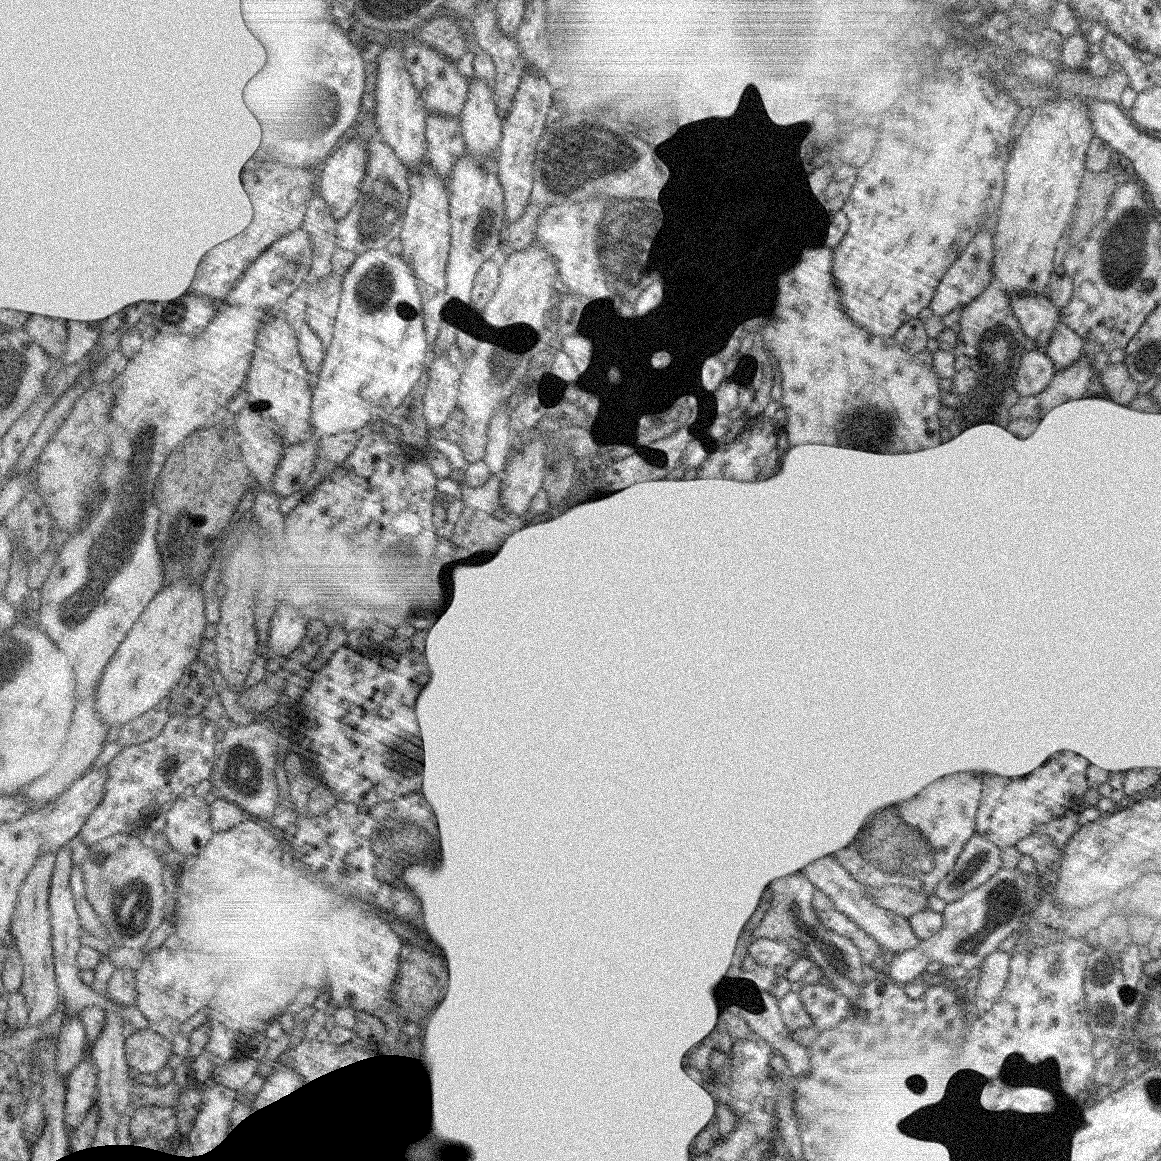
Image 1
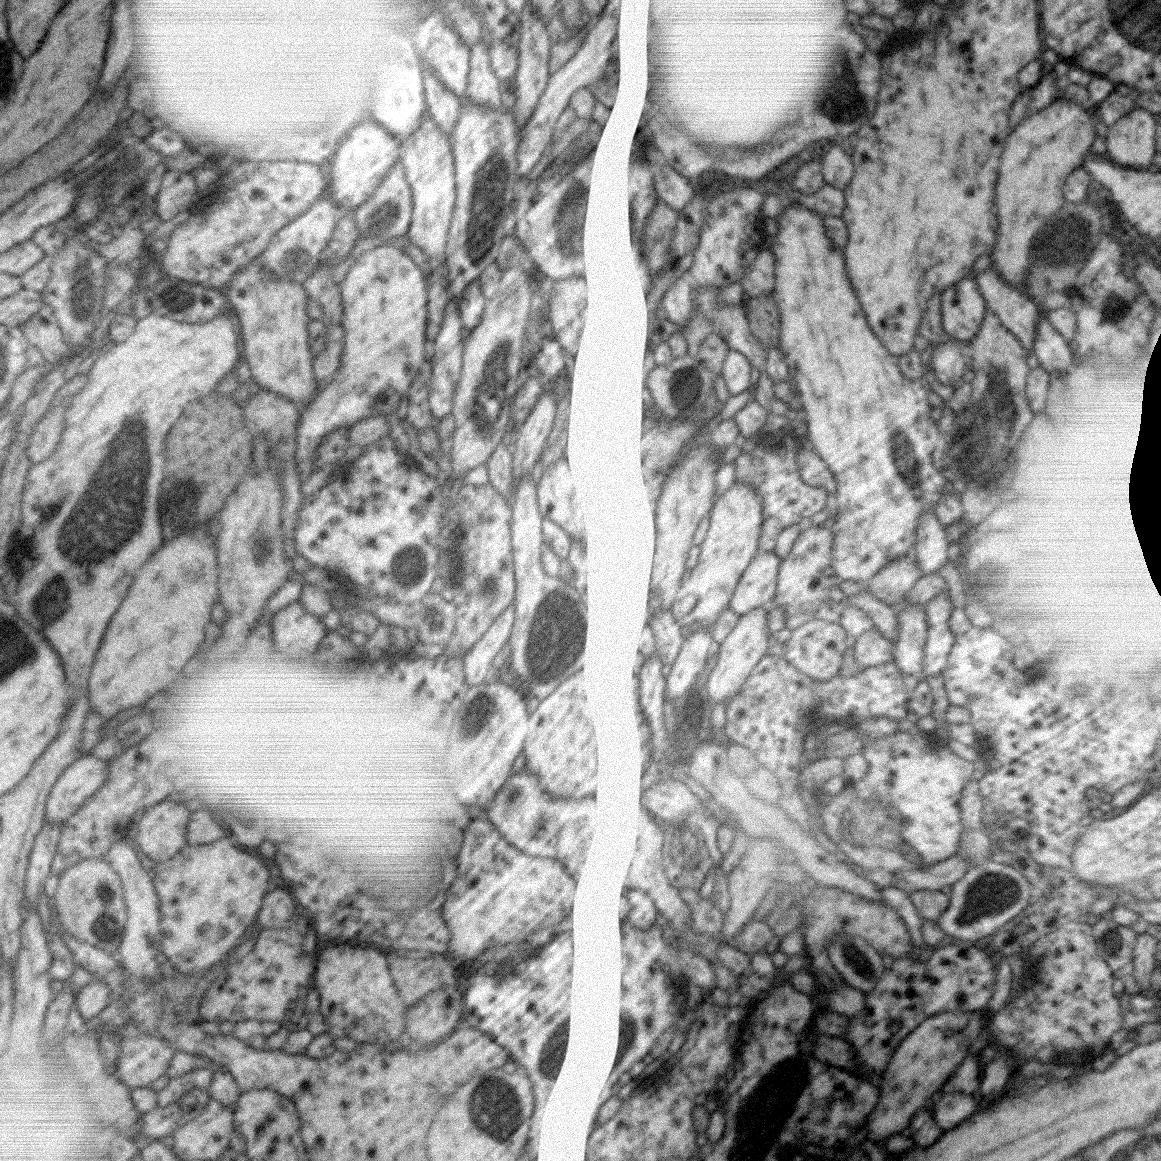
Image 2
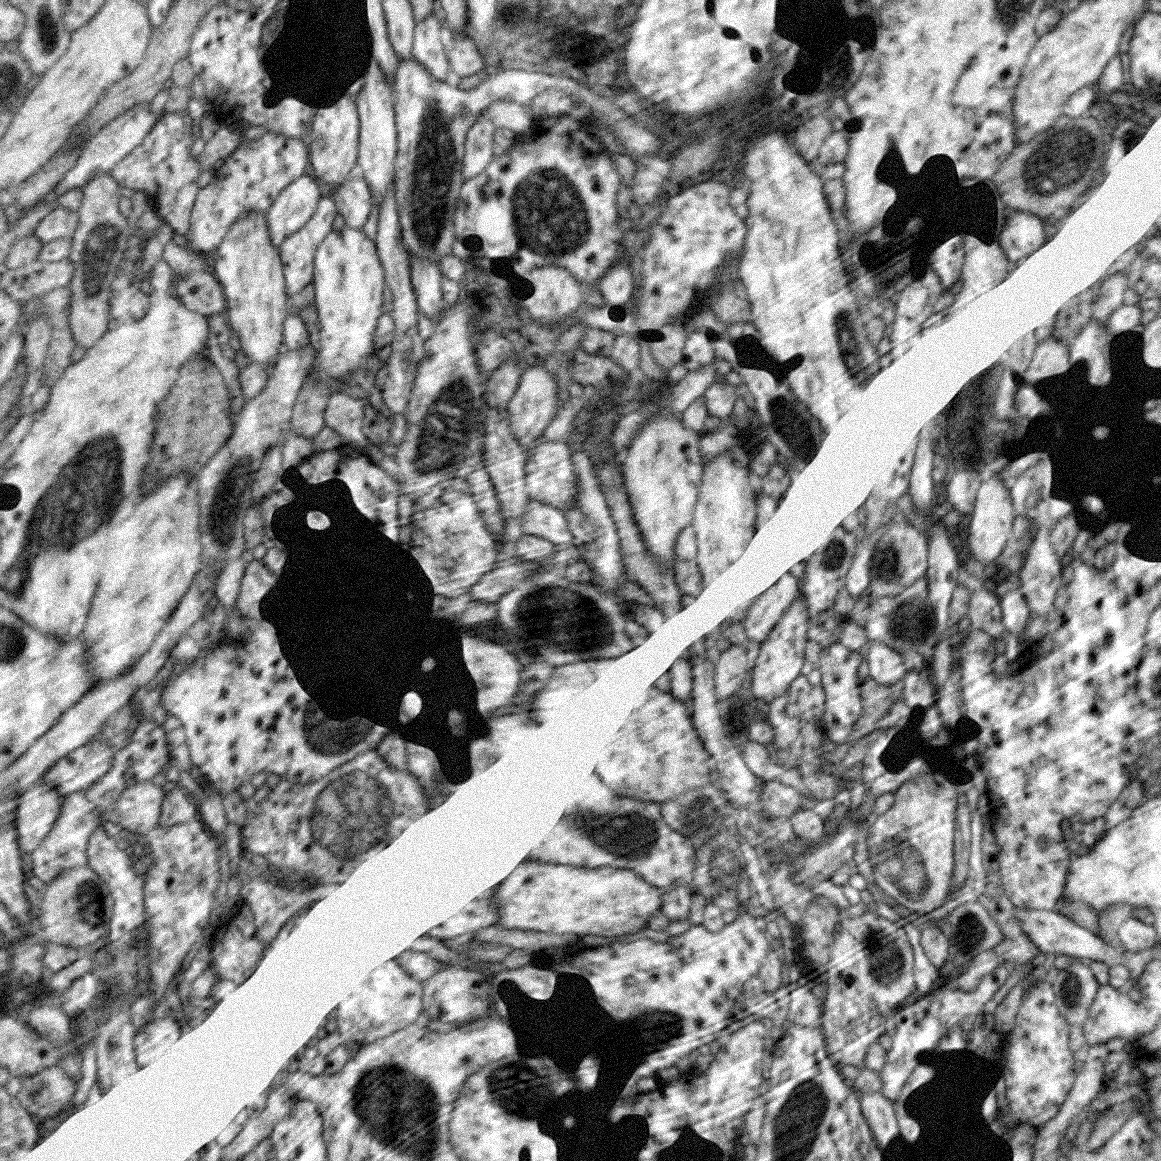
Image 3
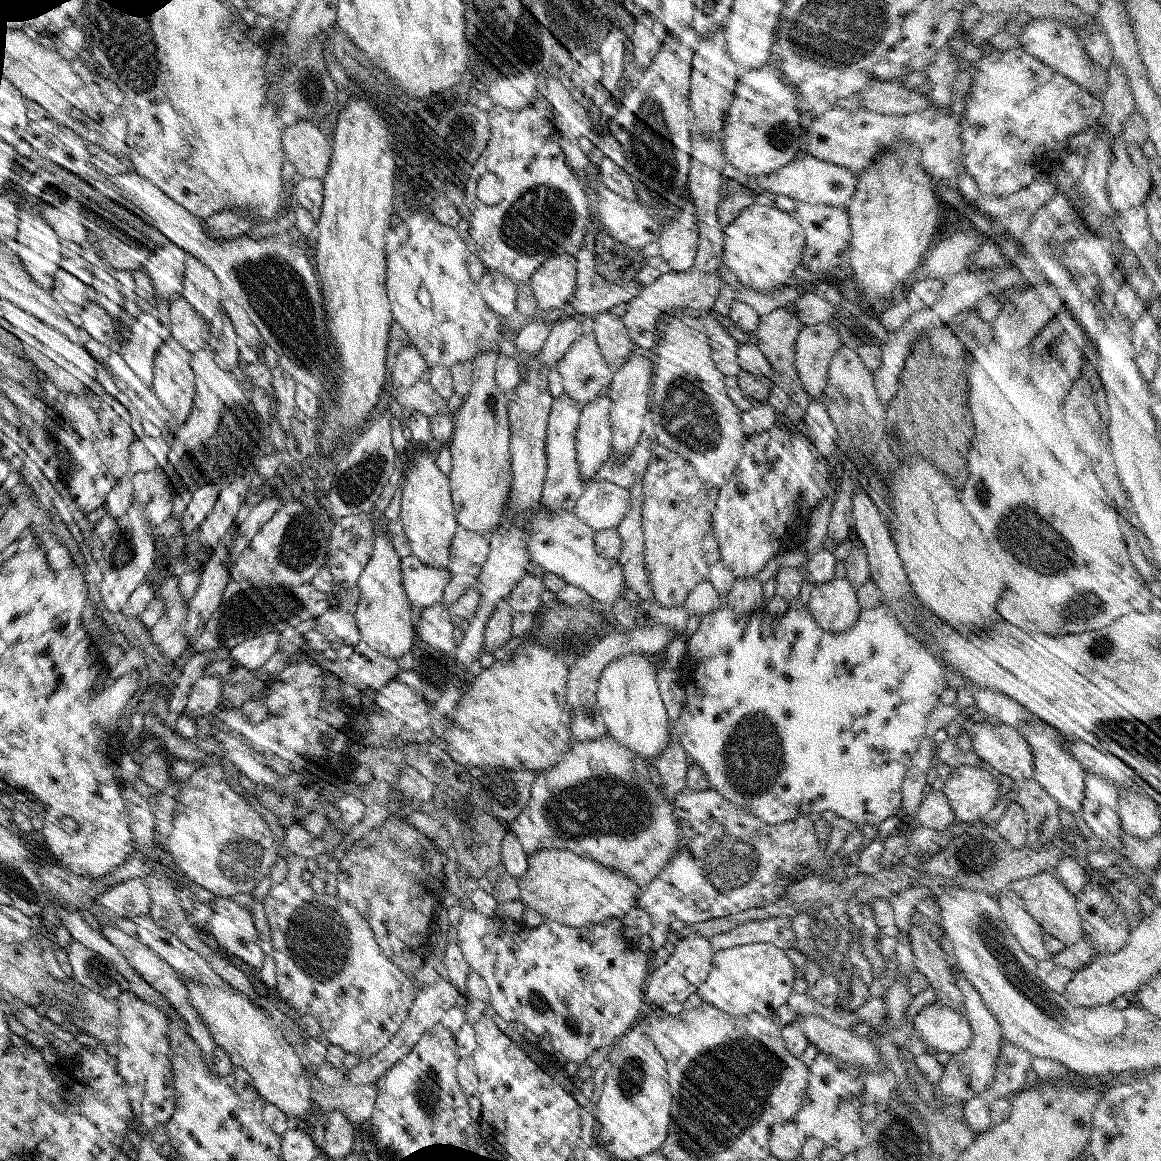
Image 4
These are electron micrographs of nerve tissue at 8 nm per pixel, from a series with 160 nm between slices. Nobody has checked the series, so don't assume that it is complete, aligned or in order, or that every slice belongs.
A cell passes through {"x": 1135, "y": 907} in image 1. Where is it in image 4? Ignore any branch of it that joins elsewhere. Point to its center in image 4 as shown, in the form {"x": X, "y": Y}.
{"x": 7, "y": 924}

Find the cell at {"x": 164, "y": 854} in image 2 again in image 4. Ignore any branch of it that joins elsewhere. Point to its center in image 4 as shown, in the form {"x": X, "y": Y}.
{"x": 972, "y": 792}

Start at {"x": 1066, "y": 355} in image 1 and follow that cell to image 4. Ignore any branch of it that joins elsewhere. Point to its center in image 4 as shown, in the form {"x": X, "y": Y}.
{"x": 164, "y": 274}

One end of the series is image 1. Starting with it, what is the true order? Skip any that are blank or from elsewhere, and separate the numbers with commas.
1, 2, 3, 4

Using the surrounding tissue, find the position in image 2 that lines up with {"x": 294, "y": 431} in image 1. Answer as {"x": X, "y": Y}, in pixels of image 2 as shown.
{"x": 304, "y": 424}

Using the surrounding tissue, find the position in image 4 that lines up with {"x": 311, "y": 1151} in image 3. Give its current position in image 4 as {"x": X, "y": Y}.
{"x": 827, "y": 1106}

